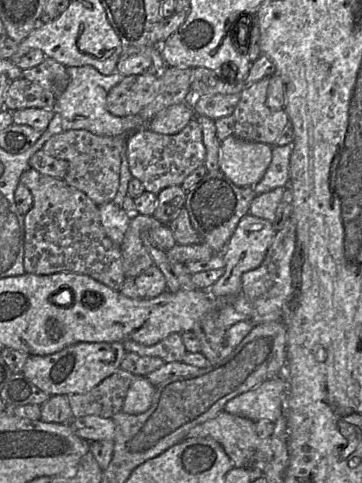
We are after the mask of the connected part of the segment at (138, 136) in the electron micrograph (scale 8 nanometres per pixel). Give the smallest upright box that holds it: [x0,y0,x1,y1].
[126,118,206,195]

